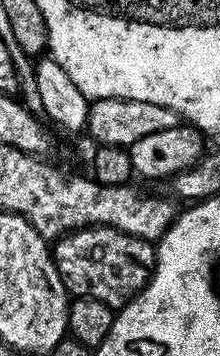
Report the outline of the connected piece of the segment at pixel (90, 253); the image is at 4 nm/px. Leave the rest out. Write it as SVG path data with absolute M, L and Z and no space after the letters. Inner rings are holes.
M79 228L55 241L51 249L64 289L73 297L93 296L119 310L148 285L156 266L156 250L149 241L113 228Z

